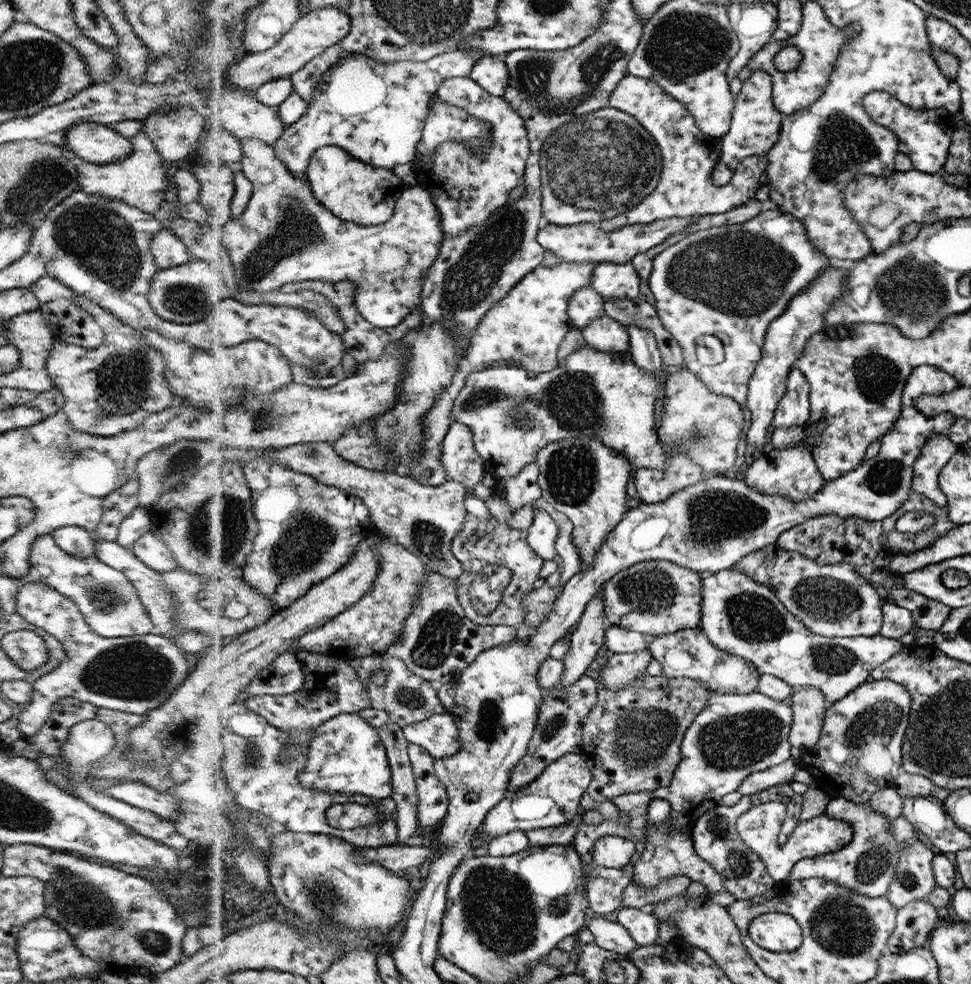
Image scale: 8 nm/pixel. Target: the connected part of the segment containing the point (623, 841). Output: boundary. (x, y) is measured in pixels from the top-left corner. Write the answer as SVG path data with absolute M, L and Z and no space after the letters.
M604 836L598 839L593 848L594 864L599 868L623 867L635 855L635 845L630 839L620 836Z

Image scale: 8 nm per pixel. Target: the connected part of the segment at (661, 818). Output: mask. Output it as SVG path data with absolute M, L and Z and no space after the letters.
M653 799L649 802L649 820L644 828L645 850L642 857L635 863L632 879L640 887L652 889L658 881L672 876L688 876L692 881L698 881L704 884L709 893L720 892L723 890L723 876L716 868L704 861L698 853L695 852L694 842L691 840L691 831L686 832L668 832L665 821L672 813L671 802L663 799Z

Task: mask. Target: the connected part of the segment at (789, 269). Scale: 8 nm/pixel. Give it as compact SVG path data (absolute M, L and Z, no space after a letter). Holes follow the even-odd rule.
M779 208L760 211L742 224L710 227L692 232L682 240L668 246L654 260L654 271L649 287L656 300L656 311L664 329L668 330L683 349L685 366L713 393L732 397L747 405L751 377L763 359L768 327L786 312L789 303L806 290L831 263L829 257L808 239L803 221ZM718 338L722 344L722 358L704 356L704 340Z

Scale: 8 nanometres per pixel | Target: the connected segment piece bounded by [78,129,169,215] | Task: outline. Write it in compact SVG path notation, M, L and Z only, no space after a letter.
M143 129L130 139L134 145L134 152L124 160L104 166L83 161L78 167L79 188L88 194L101 194L114 199L122 199L126 203L154 215L160 208L169 184L163 165L164 161L156 153L152 140L146 136Z

